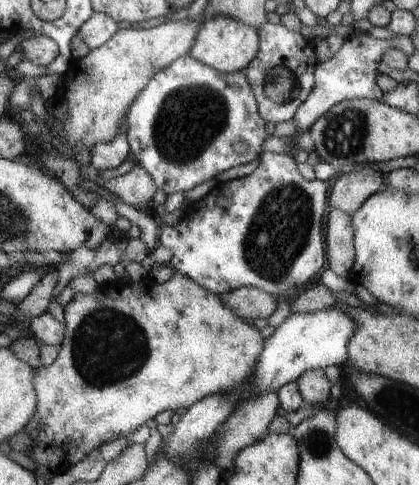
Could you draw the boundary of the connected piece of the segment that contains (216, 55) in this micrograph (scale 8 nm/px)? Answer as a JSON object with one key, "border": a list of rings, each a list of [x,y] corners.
{"border":[[[213,16],[213,18],[201,22],[188,54],[193,60],[197,60],[217,72],[229,74],[229,72],[244,70],[257,51],[258,36],[255,28],[241,24],[241,22],[227,18],[227,16]]]}

